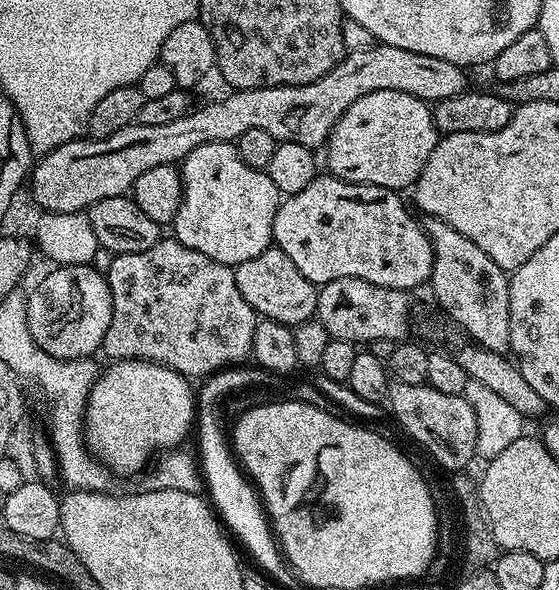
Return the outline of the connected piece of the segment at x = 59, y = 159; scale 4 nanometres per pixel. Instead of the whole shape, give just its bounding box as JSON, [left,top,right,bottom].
[30,45,469,212]

